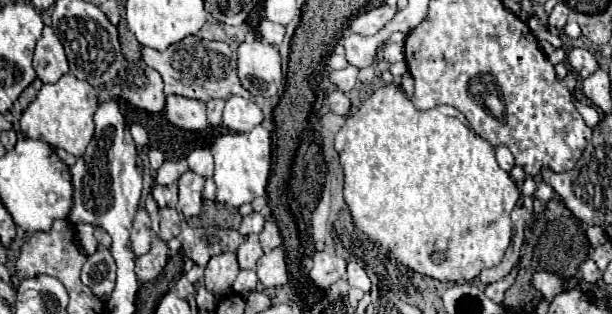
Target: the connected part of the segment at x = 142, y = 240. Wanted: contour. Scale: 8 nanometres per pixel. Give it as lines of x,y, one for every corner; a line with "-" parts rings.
138,209
134,227
132,227
132,249
136,257
144,255
150,249
150,217
146,209

